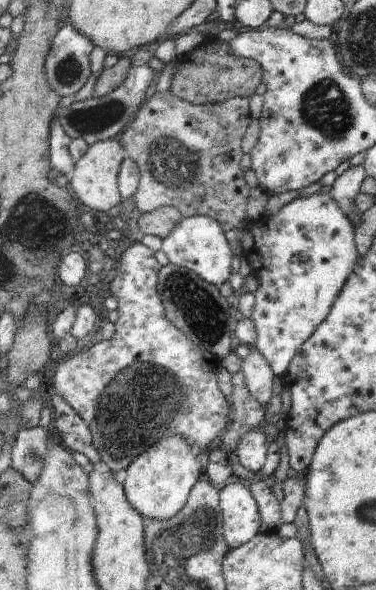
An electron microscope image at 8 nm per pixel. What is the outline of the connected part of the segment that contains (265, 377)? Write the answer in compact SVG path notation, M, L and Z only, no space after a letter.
M252 348L251 354L243 359L242 373L251 396L263 406L268 404L272 398L275 374L256 348Z

